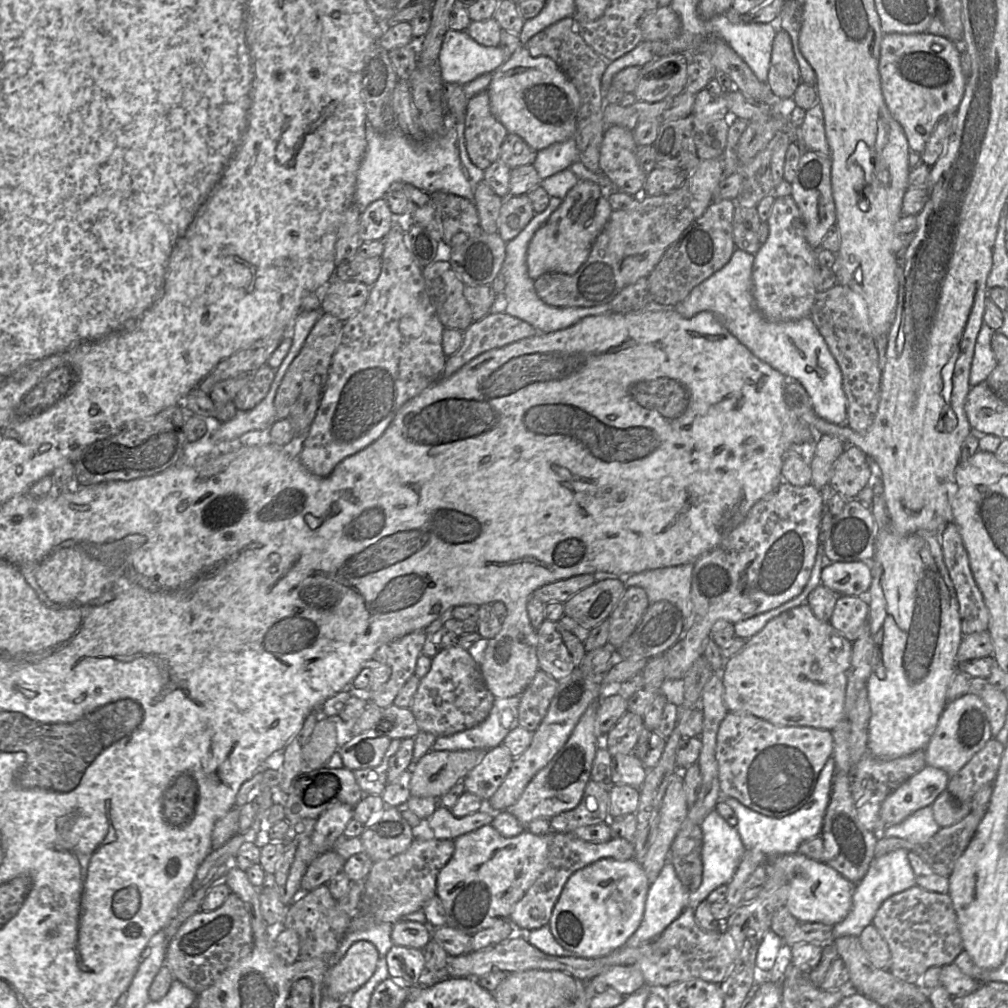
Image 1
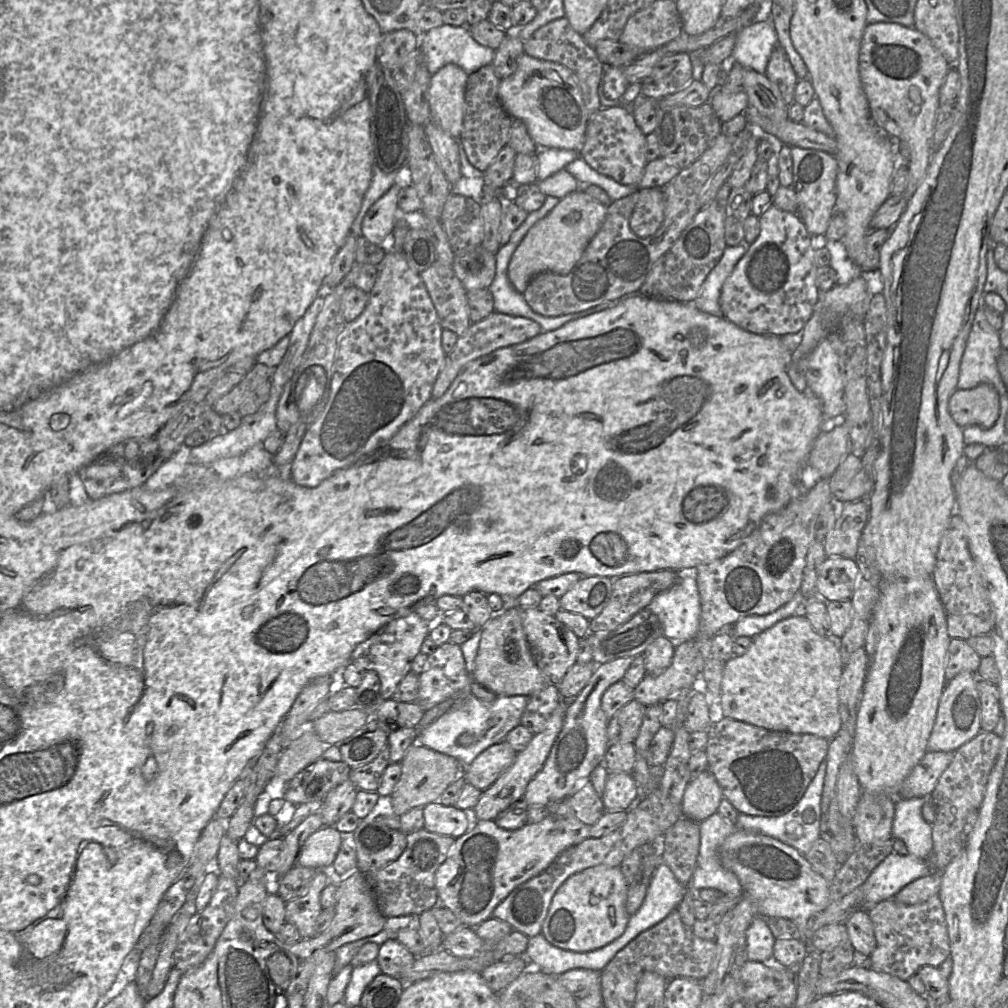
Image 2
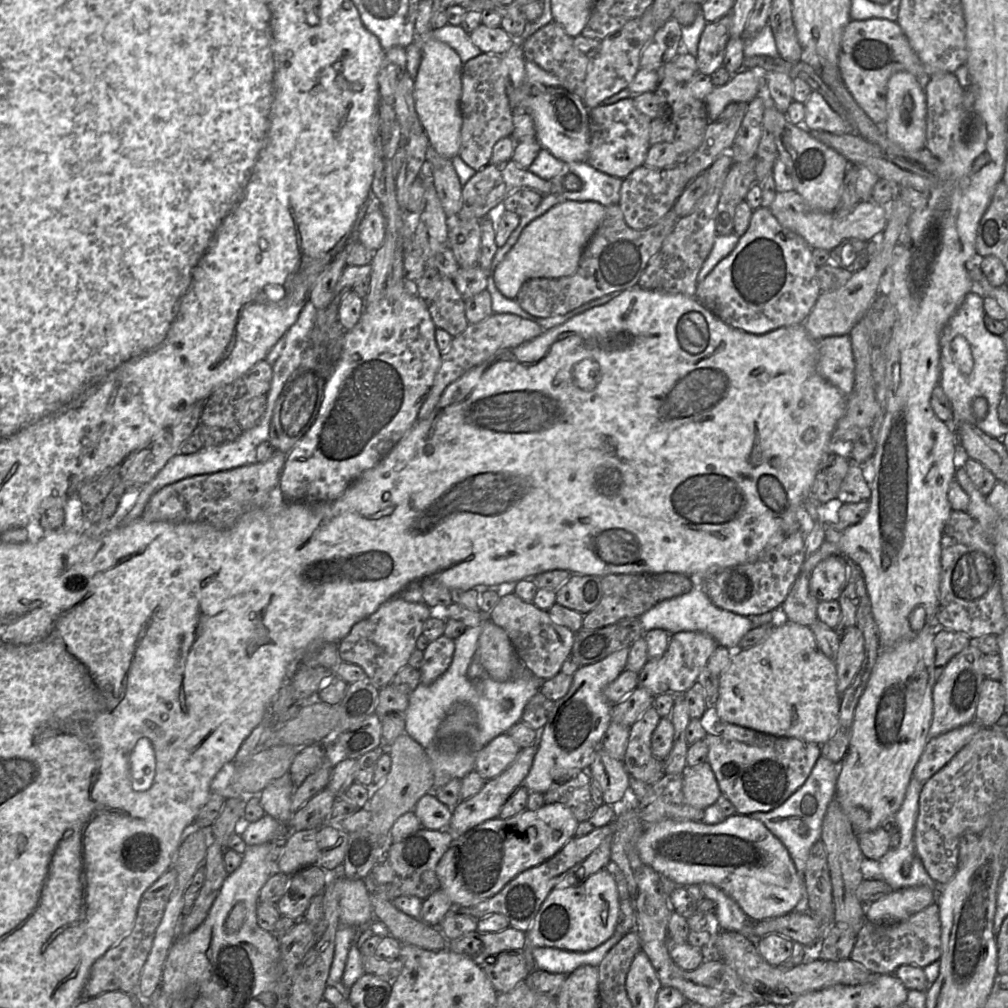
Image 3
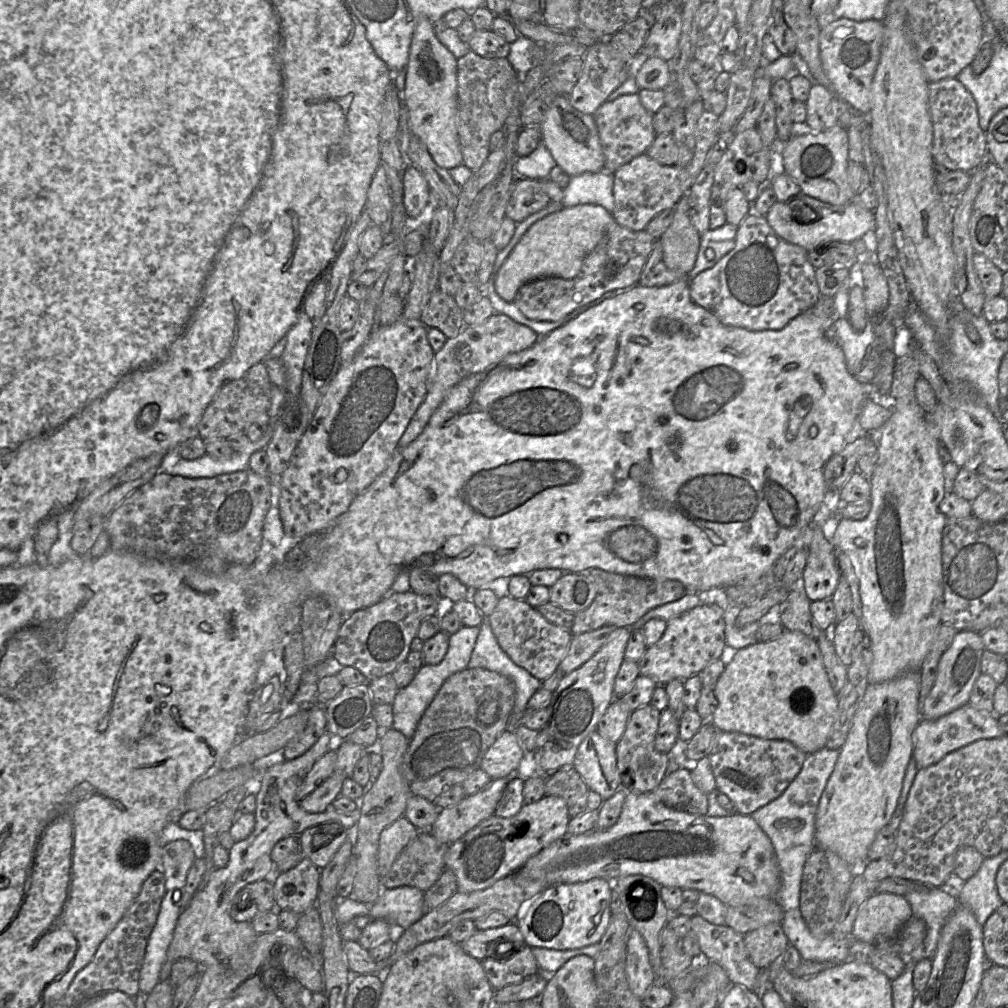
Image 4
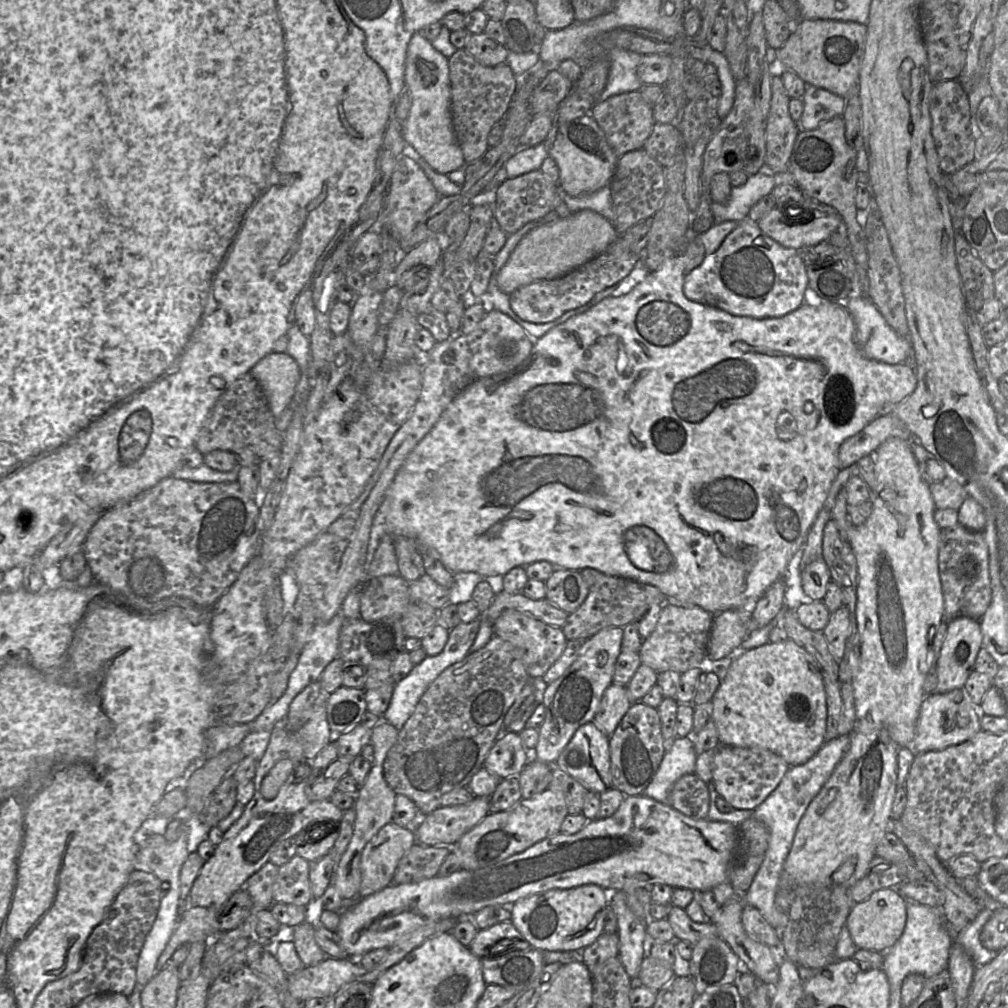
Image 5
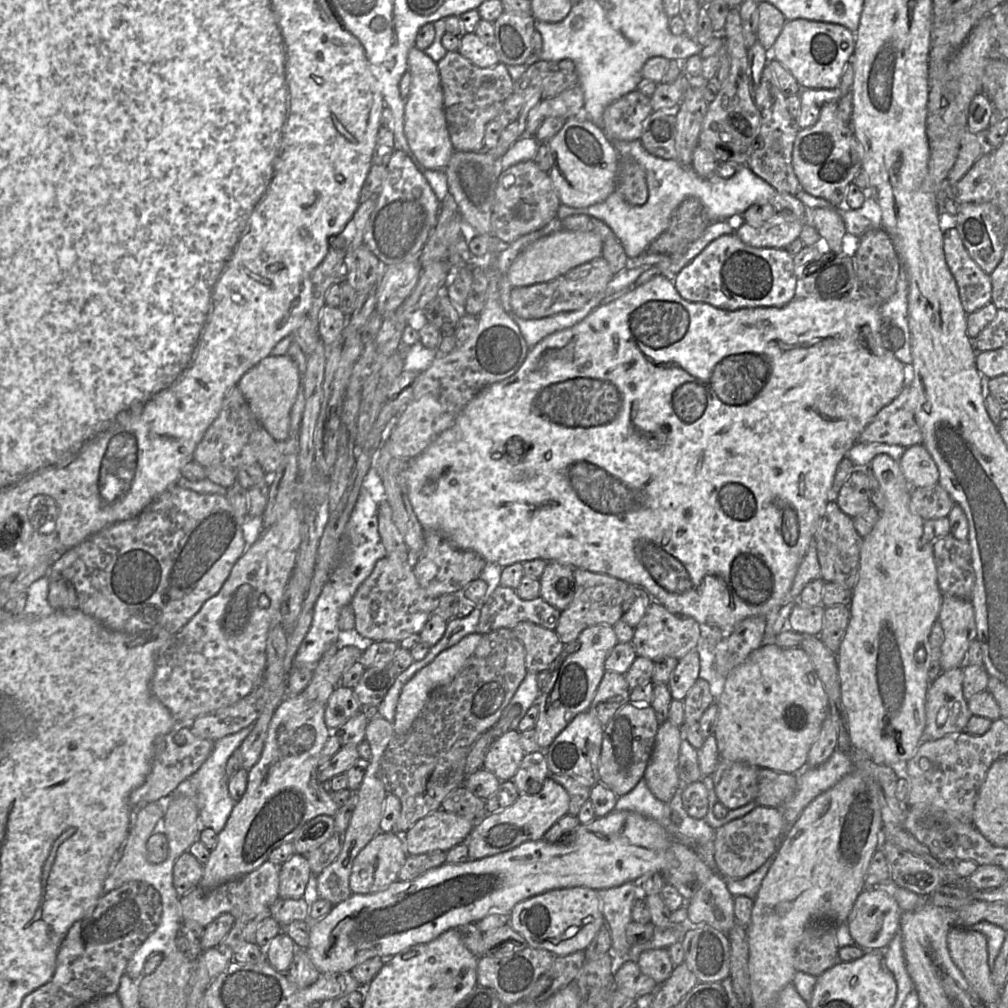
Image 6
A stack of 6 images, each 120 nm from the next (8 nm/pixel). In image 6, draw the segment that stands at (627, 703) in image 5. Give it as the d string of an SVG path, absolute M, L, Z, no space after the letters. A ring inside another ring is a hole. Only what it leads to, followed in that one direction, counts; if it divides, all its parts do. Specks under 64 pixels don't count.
M606 671L588 712L605 726L619 708L630 702L629 694L625 675Z

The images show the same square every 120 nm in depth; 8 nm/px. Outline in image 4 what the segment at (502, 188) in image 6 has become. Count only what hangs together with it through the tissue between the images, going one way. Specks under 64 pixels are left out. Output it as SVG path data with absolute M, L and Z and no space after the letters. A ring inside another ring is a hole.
M521 178L516 180L505 209L505 216L519 223L529 215L538 212L550 202L542 189L540 180Z

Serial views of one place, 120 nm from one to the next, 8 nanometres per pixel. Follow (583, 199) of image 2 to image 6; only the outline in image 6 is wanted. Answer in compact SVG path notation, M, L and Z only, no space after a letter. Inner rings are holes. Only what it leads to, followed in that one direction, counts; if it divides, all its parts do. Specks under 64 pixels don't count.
M563 229L541 237L527 246L509 267L508 279L513 287L551 281L577 266L600 257L603 245L604 241L597 233Z

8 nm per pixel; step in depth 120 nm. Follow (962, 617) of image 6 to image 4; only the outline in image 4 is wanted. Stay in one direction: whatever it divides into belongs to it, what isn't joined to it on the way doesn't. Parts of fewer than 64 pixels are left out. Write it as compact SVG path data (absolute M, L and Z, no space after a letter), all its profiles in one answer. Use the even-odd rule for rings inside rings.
M967 630L956 633L952 644L939 660L936 680L930 693L922 699L922 719L938 719L969 703L975 681L982 673L980 663L984 650L981 633Z

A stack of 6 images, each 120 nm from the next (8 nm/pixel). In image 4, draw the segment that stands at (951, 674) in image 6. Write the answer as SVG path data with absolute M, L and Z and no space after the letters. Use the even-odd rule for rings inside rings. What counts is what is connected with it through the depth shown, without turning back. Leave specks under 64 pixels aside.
M970 703L935 720L922 719L912 734L913 757L919 769L929 767L950 752L980 739L996 738L1007 735L1000 727L994 713L980 711Z

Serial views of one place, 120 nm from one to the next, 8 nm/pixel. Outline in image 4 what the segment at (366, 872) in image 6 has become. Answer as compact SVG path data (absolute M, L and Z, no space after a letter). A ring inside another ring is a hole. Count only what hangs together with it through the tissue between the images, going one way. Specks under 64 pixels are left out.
M404 815L381 832L377 854L380 879L385 877L397 856L418 832L419 830Z

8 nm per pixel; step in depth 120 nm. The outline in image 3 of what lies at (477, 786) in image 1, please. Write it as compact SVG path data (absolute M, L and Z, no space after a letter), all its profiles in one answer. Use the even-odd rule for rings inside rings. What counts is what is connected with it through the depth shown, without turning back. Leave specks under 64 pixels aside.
M503 733L487 743L478 753L475 771L486 781L499 776L516 759L521 748Z

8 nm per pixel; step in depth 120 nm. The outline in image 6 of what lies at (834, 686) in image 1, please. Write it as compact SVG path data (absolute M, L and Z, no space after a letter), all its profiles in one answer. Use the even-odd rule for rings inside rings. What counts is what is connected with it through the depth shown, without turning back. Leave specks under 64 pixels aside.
M774 642L763 643L728 674L723 691L715 700L715 703L718 706L718 716L713 736L716 738L721 760L743 762L787 774L797 774L806 767L809 750L819 736L822 724L828 716L827 694L808 654L801 647L783 648Z

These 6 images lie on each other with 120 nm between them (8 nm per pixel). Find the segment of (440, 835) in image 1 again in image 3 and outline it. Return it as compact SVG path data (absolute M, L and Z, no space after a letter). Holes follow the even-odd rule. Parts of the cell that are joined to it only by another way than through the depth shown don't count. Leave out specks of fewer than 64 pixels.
M434 793L422 796L415 805L413 812L421 826L428 830L449 829L452 808L441 803Z

